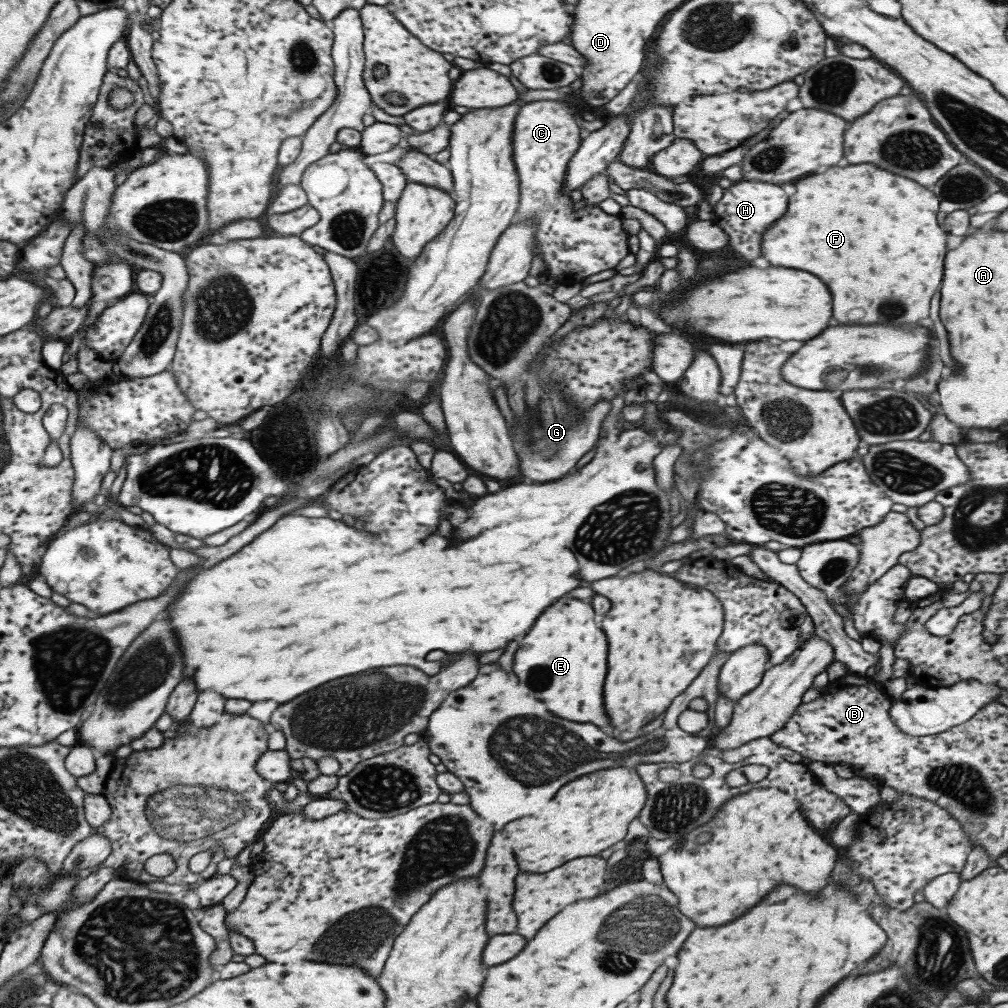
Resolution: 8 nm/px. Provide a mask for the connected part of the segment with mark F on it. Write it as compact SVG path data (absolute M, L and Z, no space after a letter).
M859 164L859 166L831 166L823 174L813 174L803 180L797 180L793 196L789 196L789 204L785 214L773 222L773 226L763 232L763 244L761 244L761 256L771 266L785 266L785 268L797 268L815 274L819 280L823 280L833 296L833 318L839 324L873 324L873 322L885 322L885 324L917 324L919 318L925 318L929 314L929 300L937 292L943 272L943 254L945 254L945 232L937 226L937 198L925 190L926 187L911 182L907 178L895 176L887 170L881 170L871 164Z

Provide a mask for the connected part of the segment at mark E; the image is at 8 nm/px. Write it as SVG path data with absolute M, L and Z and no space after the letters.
M559 598L555 600L531 626L531 630L519 640L519 648L513 654L512 673L515 675L518 686L523 686L520 690L523 694L531 694L533 698L543 701L543 706L547 712L567 718L573 722L591 722L599 728L609 726L609 718L603 710L603 698L601 698L601 688L603 688L603 678L607 674L605 668L605 652L607 652L607 642L603 632L599 630L595 622L595 614L589 604L573 600L573 598Z

